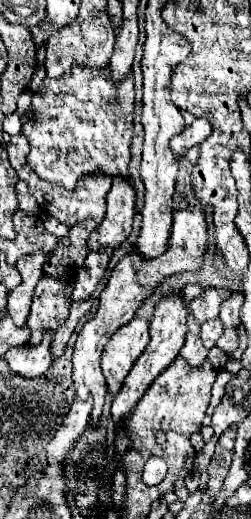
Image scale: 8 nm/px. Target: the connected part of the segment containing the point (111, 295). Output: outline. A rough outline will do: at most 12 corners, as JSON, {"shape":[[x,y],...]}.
{"shape":[[198,207],[176,211],[168,249],[132,249],[80,329],[76,397],[102,415],[100,355],[158,283],[198,273],[208,237]]}

